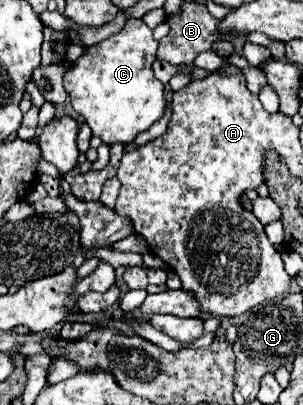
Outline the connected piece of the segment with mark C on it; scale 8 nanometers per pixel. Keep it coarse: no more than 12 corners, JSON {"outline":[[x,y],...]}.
{"outline":[[142,19],[64,73],[104,143],[130,143],[166,109],[158,41]]}

